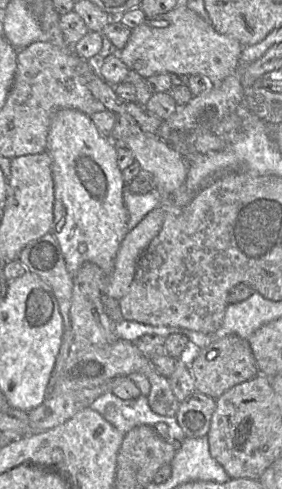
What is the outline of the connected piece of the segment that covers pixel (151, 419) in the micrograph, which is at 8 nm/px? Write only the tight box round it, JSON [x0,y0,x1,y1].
[90,391,186,442]

